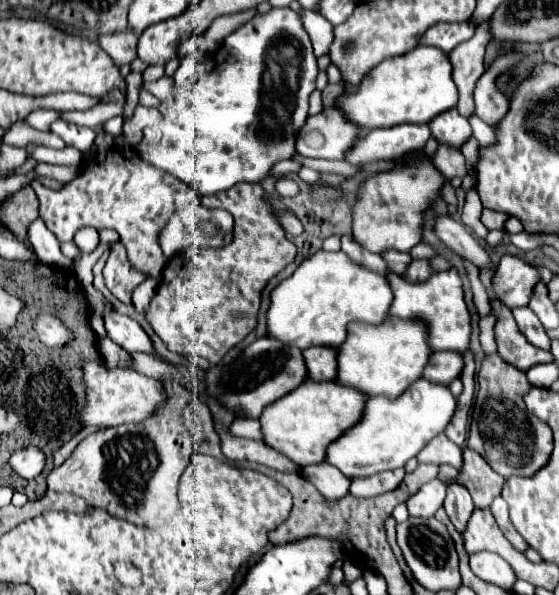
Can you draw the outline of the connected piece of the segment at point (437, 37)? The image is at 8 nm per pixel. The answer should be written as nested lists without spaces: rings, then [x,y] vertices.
[[[465,21],[465,23],[459,23],[459,25],[453,25],[453,23],[437,23],[437,25],[433,25],[423,35],[423,39],[419,39],[419,45],[437,47],[443,53],[449,53],[461,41],[471,39],[473,33],[475,33],[475,23],[473,21]]]

